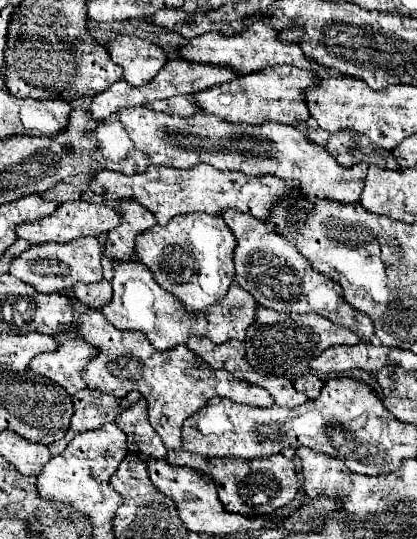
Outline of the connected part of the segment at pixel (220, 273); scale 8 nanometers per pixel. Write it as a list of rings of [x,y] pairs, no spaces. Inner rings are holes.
[[[182,214],[166,226],[152,226],[136,236],[136,254],[154,274],[158,286],[174,294],[186,314],[200,314],[218,304],[234,280],[234,234],[220,216]]]

